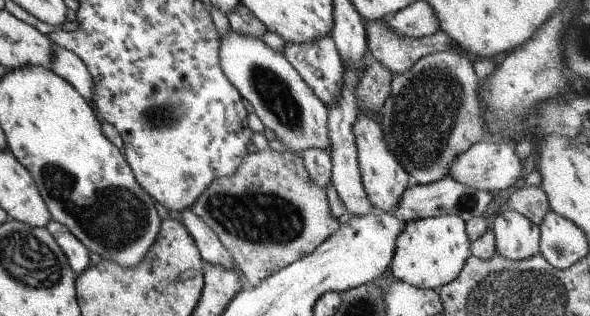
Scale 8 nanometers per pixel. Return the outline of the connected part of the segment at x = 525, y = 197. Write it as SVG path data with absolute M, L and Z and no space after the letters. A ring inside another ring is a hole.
M526 185L518 188L507 199L507 208L519 212L530 222L539 225L544 215L549 211L547 196L544 191L535 185Z

